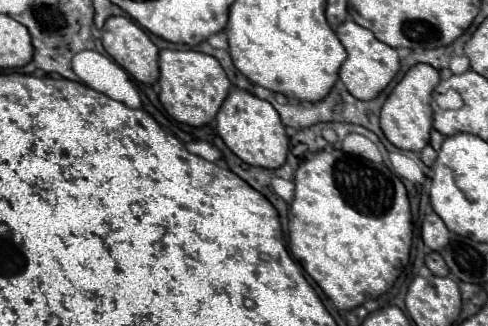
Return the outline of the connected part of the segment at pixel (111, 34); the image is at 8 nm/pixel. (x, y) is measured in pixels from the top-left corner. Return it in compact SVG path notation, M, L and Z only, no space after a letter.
M108 17L100 31L106 53L140 83L158 81L158 47L130 17Z

